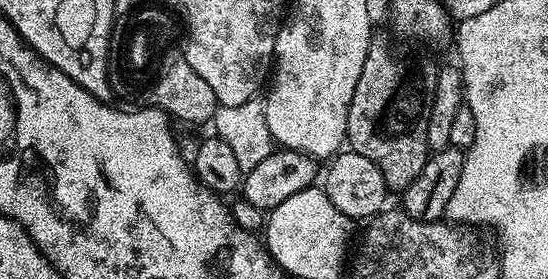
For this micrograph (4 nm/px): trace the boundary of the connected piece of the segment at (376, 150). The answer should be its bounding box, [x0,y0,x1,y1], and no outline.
[346,36,438,191]

